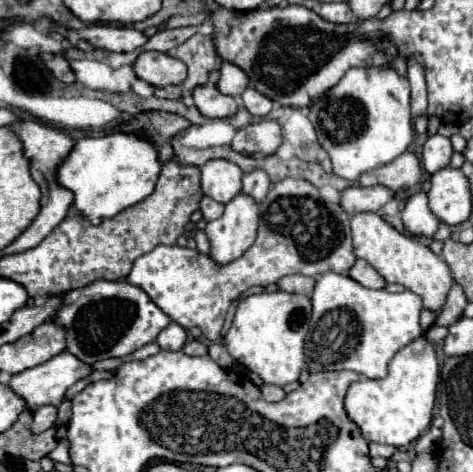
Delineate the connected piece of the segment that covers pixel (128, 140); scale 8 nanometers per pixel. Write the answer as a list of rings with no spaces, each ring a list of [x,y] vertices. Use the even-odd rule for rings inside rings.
[[[116,132],[116,134],[110,134],[110,136],[100,136],[100,138],[82,138],[82,140],[76,140],[70,154],[58,164],[56,168],[56,184],[70,190],[74,200],[72,200],[72,210],[82,218],[82,220],[88,220],[90,224],[100,224],[102,220],[108,220],[108,218],[114,218],[118,212],[138,204],[140,200],[144,200],[146,196],[152,194],[154,186],[156,186],[156,180],[158,180],[158,174],[160,174],[160,162],[158,162],[158,154],[156,154],[156,148],[152,142],[148,140],[140,140],[136,138],[134,134],[122,134],[122,132]]]

